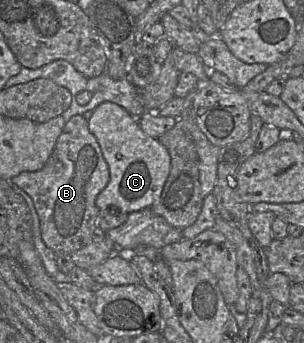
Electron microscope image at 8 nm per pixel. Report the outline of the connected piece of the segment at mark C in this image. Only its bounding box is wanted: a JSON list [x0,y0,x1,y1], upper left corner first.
[88,102,171,213]

